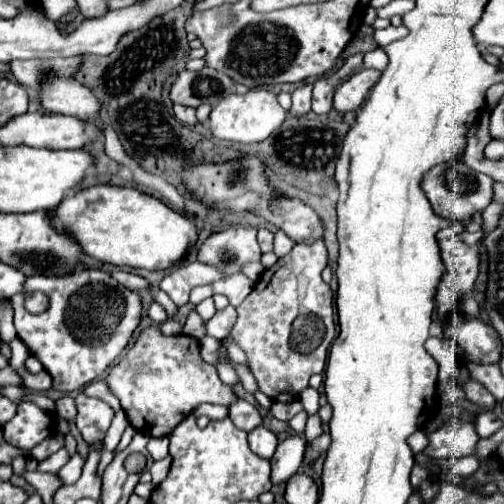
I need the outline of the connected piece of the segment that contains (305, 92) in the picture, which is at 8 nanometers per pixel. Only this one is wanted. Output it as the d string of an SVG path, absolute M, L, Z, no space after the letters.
M303 84L293 92L293 106L291 106L291 114L301 118L305 114L311 112L311 84Z

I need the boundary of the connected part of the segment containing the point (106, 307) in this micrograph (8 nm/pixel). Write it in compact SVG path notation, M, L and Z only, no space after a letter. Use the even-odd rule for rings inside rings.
M85 268L65 276L29 276L23 292L11 298L17 338L51 374L55 390L83 390L99 380L129 344L143 318L143 304L139 292L117 288L118 283L108 273ZM91 284L101 288L91 290ZM31 292L43 292L49 298L45 312L31 314L25 310L25 294Z

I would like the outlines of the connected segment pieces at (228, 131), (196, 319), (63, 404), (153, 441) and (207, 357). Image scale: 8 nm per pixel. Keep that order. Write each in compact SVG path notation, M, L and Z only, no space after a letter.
M251 88L247 94L225 96L211 112L211 132L227 142L255 144L269 138L285 122L287 112L277 102L277 94L265 88Z
M195 309L188 315L182 332L199 341L206 335L205 326L202 326L202 318Z
M63 397L55 402L56 413L65 420L74 420L77 414L75 400Z
M167 436L165 438L149 438L147 448L149 448L149 454L153 456L153 460L157 462L169 454L169 440L167 440Z
M205 336L205 340L201 340L201 358L207 364L215 364L215 360L217 360L217 348L219 348L219 342L215 338Z

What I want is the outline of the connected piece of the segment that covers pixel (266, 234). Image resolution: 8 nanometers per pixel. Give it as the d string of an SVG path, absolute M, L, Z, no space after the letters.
M261 228L261 230L257 232L257 240L259 240L259 246L261 246L263 252L271 252L271 250L273 250L273 232Z

